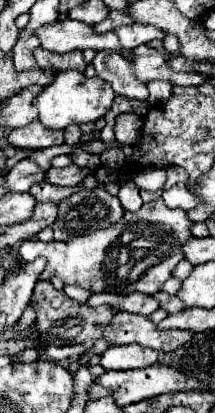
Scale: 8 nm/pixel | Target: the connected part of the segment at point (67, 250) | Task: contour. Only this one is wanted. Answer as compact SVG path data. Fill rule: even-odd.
M163 198L143 204L137 212L127 212L117 222L117 226L98 229L69 242L41 242L37 238L21 242L19 256L25 262L33 262L37 256L47 258L47 268L40 279L49 281L51 276L59 276L65 284L77 284L93 292L113 290L117 294L155 294L171 278L175 266L183 260L183 244L193 238L191 220L181 208L167 208ZM111 258L111 270L107 270L105 260Z

